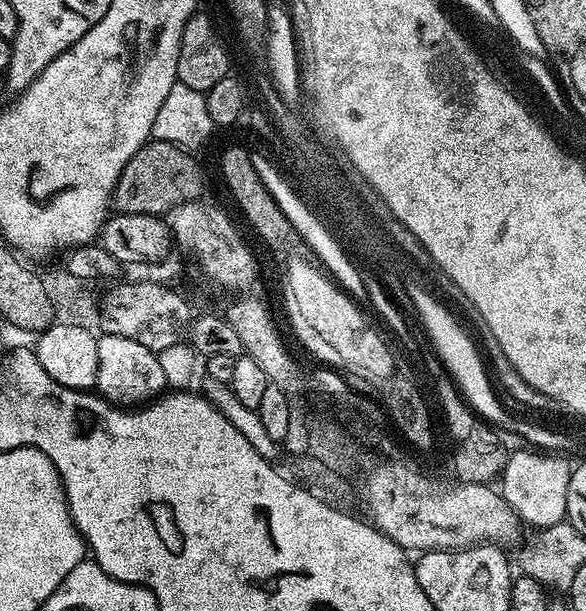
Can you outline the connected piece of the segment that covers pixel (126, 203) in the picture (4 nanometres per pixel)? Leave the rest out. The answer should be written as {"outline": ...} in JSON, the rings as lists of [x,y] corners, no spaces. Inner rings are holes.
{"outline":[[[150,139],[123,167],[119,179],[113,187],[111,205],[118,213],[131,215],[164,215],[169,209],[185,201],[196,201],[205,189],[205,177],[192,157],[192,152],[186,151],[171,142]]]}

